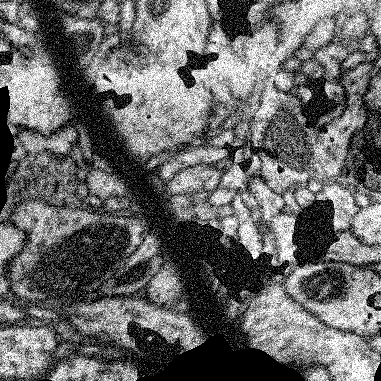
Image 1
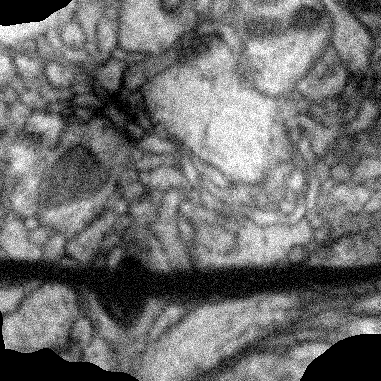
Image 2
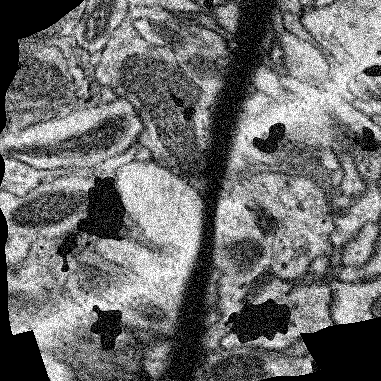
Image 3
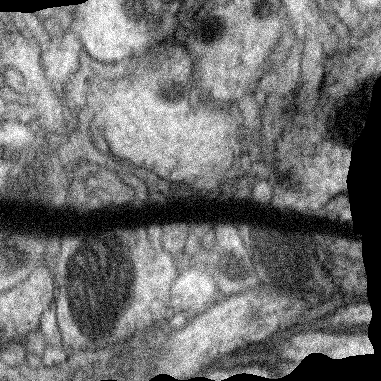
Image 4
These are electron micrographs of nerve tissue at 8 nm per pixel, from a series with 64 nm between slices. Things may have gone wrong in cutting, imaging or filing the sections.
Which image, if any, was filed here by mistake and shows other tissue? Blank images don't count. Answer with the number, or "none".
3

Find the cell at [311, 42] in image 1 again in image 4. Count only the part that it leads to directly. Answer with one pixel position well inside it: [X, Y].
[13, 79]

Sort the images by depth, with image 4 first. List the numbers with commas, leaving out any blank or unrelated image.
4, 1, 2

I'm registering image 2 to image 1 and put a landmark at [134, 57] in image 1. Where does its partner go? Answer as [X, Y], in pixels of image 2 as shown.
[191, 44]

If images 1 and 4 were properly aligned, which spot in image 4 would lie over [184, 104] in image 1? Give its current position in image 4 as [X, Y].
[125, 122]

